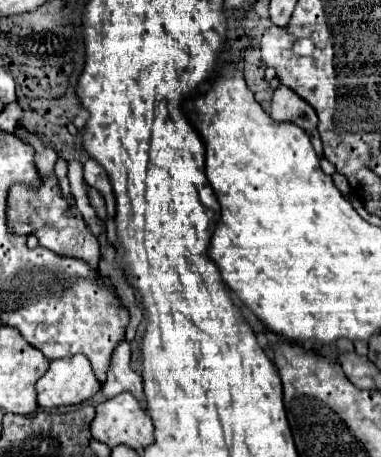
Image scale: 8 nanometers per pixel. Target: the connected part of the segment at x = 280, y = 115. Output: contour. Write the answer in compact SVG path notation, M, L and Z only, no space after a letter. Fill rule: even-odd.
M279 85L273 93L269 115L273 115L275 121L295 123L301 129L305 129L307 133L317 129L315 109L305 99L301 99L289 87L283 87L283 85Z

